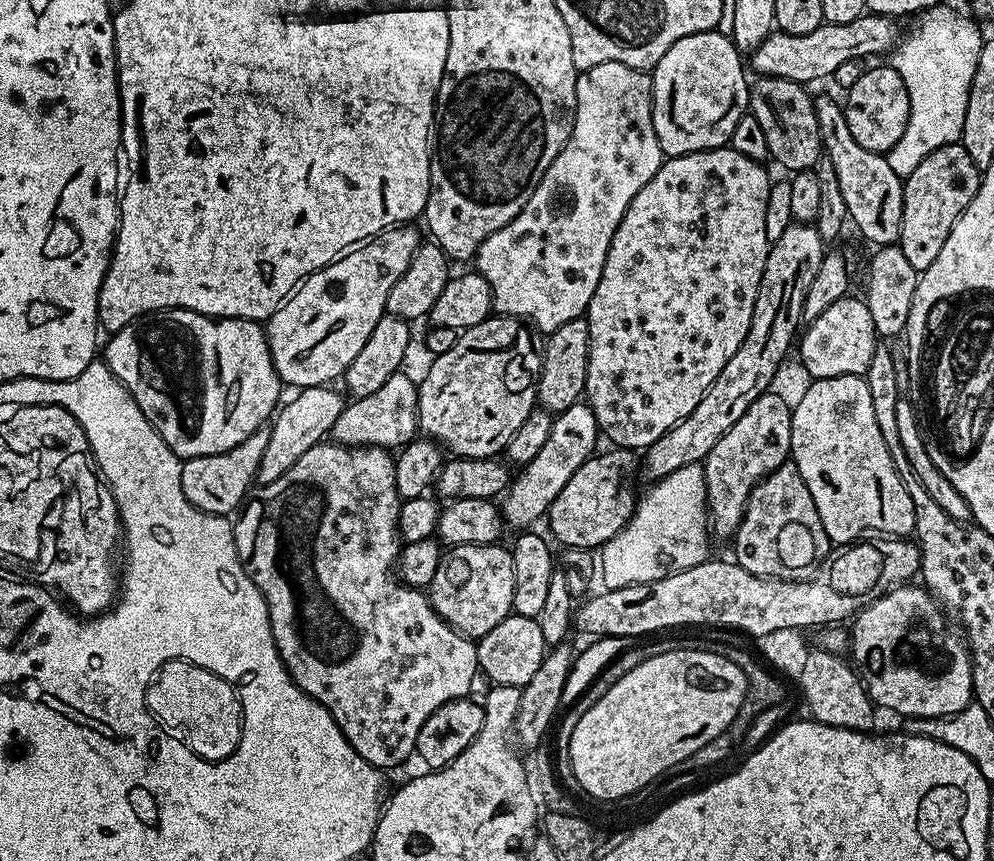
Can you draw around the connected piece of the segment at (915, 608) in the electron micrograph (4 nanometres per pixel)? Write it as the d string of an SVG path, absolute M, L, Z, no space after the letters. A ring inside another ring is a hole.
M916 586L887 592L856 613L850 627L850 660L877 709L893 708L903 718L918 720L953 716L974 700L972 654L961 633L952 632L953 625L936 597L923 586L912 587Z

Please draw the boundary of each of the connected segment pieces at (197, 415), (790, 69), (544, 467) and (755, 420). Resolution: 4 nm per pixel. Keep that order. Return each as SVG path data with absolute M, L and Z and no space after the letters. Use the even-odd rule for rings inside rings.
M165 308L131 319L107 339L108 345L102 348L104 363L138 402L166 446L184 460L234 450L238 442L246 442L250 434L265 427L281 403L282 381L272 361L268 334L265 325L255 320L213 318L188 308Z
M865 14L854 18L854 22L820 24L818 30L810 30L810 34L786 34L773 30L750 53L750 68L756 71L757 77L777 76L805 86L811 85L811 80L828 80L837 68L852 59L864 60L868 56L880 56L883 52L884 55L891 53L898 43L896 24L891 16Z
M586 402L570 406L559 413L550 426L550 438L546 438L542 450L534 454L529 464L519 469L520 477L513 479L503 493L502 515L509 529L528 530L533 527L536 519L547 513L549 506L558 498L562 486L570 482L574 470L582 466L597 451L596 439L601 439L602 433L594 418L592 408Z
M775 390L761 392L750 402L746 414L718 438L714 450L702 461L704 481L706 482L706 494L708 495L708 522L713 537L720 540L731 541L736 535L738 526L744 517L744 507L748 504L750 494L759 480L770 475L778 466L782 466L792 454L792 409L791 403L787 404Z

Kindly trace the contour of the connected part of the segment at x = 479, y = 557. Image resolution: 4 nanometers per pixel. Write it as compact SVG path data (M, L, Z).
M458 544L449 547L426 589L434 610L454 630L469 638L490 634L512 612L514 566L512 553L500 544Z

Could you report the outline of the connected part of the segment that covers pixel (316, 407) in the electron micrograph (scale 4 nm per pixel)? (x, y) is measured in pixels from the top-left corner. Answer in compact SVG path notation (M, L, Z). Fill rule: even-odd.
M332 386L301 388L288 405L285 403L275 413L268 431L266 450L256 471L257 485L263 486L282 478L282 474L286 474L286 470L290 470L290 466L294 466L294 462L298 462L298 458L306 454L306 450L321 443L331 433L334 422L338 422L338 414L342 414L346 403L345 397L340 397L334 389Z

